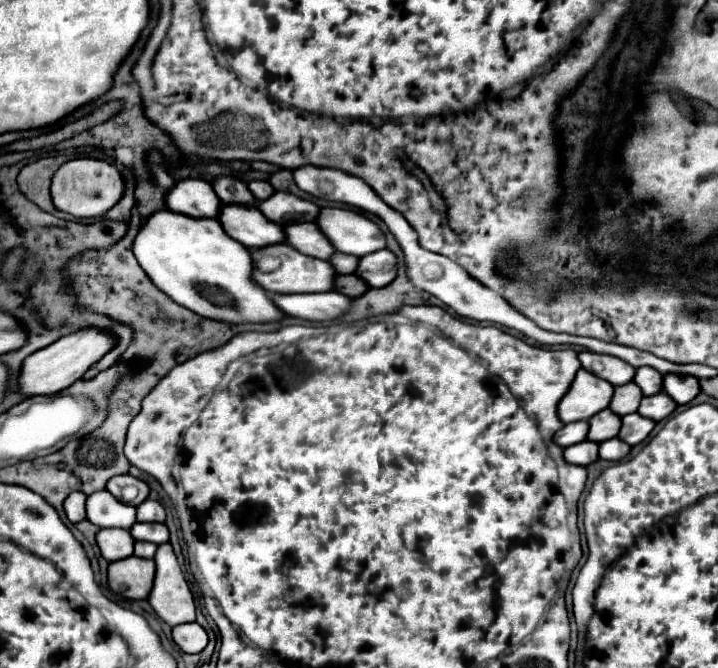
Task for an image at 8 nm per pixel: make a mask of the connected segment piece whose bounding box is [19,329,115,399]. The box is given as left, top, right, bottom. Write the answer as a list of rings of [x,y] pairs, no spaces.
[[[85,329],[85,331],[71,333],[71,335],[63,337],[63,341],[55,341],[53,345],[45,347],[45,349],[35,351],[21,365],[19,393],[27,399],[27,397],[35,397],[35,395],[55,395],[55,393],[67,389],[77,379],[81,379],[83,373],[89,369],[89,365],[99,361],[99,357],[103,357],[113,345],[115,345],[115,341],[111,341],[109,333]]]

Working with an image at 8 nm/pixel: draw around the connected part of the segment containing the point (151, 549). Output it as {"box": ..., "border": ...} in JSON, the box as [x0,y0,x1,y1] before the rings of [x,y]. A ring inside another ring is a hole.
{"box":[135,541,157,559],"border":[[[137,541],[137,543],[135,543],[135,555],[137,555],[137,557],[153,559],[155,551],[157,551],[157,545],[155,545],[155,543],[145,543],[145,541]]]}

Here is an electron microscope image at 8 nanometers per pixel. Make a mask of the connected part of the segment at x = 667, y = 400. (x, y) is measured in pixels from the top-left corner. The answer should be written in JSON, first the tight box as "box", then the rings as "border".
{"box":[639,391,677,423],"border":[[[663,391],[663,393],[651,395],[651,397],[643,397],[641,405],[639,405],[639,413],[643,417],[659,423],[659,421],[667,419],[675,411],[675,407],[677,407],[677,403]]]}

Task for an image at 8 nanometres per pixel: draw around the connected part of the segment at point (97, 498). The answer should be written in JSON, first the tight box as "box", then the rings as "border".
{"box":[87,489,135,529],"border":[[[103,489],[87,497],[87,519],[101,529],[131,529],[135,525],[135,507],[121,503]]]}

